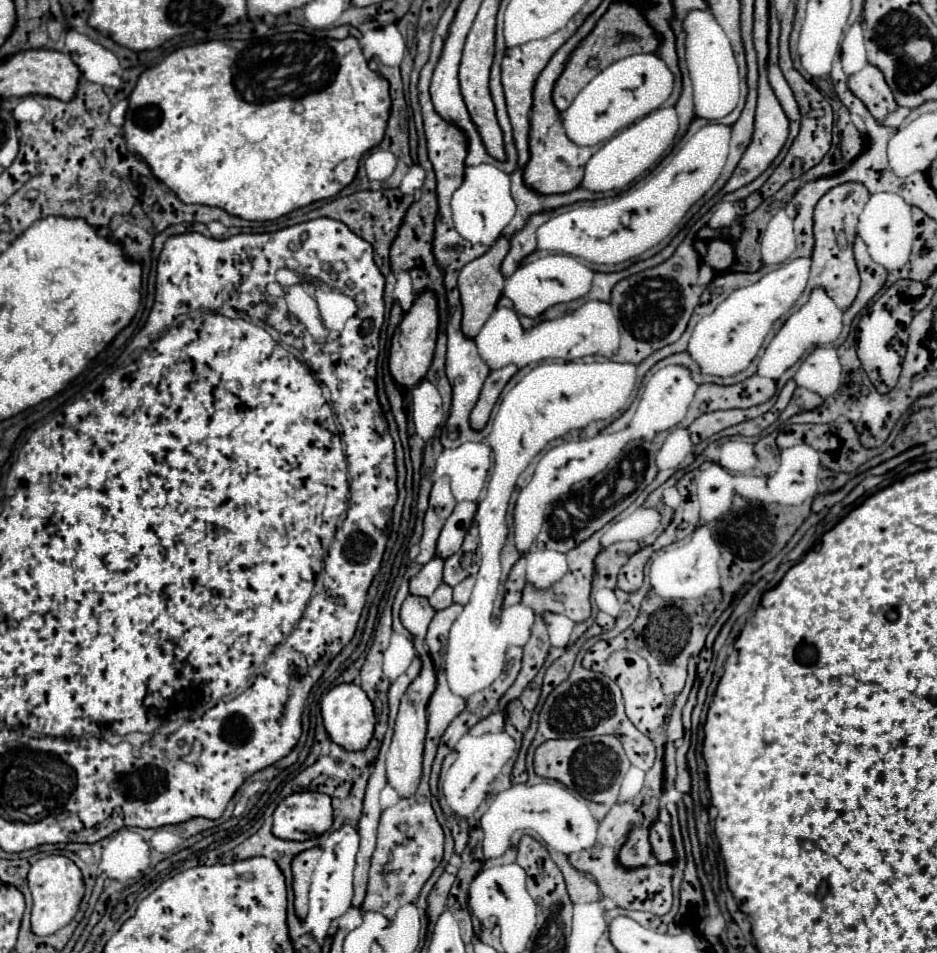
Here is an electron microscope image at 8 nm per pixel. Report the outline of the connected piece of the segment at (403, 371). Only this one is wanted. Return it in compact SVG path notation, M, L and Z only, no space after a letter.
M423 290L411 310L405 314L401 324L397 326L393 340L391 340L391 350L389 350L389 370L395 378L397 384L409 388L415 386L429 370L429 364L433 360L433 350L435 350L435 340L437 340L437 326L439 326L439 312L437 312L437 296L433 290Z

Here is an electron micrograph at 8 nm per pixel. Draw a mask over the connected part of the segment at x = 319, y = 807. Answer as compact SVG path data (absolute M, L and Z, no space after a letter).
M289 794L273 812L273 834L283 840L309 840L325 834L333 824L333 806L327 794Z

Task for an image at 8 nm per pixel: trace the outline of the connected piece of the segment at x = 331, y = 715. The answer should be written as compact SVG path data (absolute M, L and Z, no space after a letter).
M351 682L351 684L333 686L321 700L321 716L331 740L343 746L345 750L363 750L373 738L373 728L375 728L373 704L359 684Z

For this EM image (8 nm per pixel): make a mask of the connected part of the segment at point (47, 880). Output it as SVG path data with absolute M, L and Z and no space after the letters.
M53 854L37 860L27 875L27 883L33 896L33 912L31 912L31 928L37 936L49 936L67 926L79 908L79 902L85 892L81 870L65 856Z

